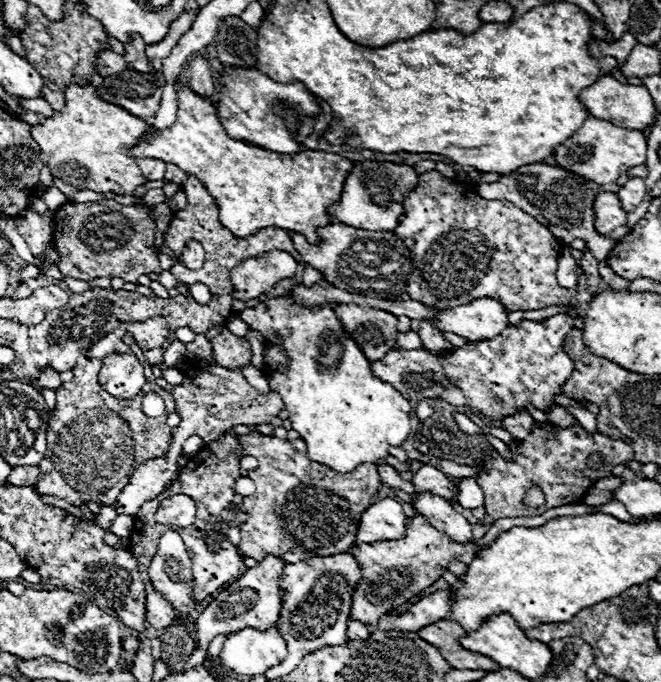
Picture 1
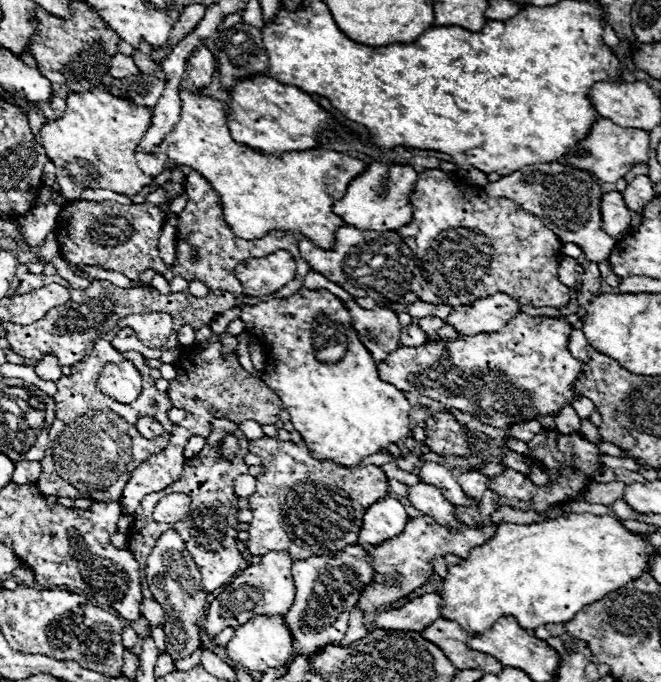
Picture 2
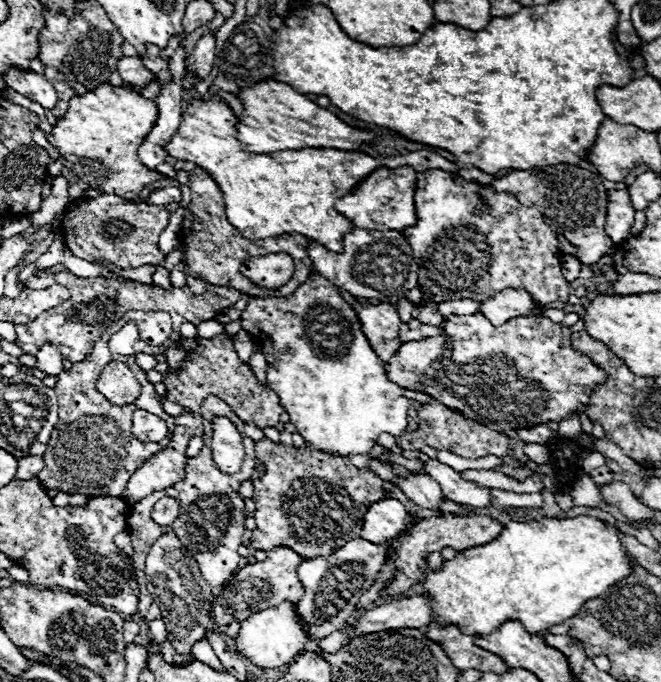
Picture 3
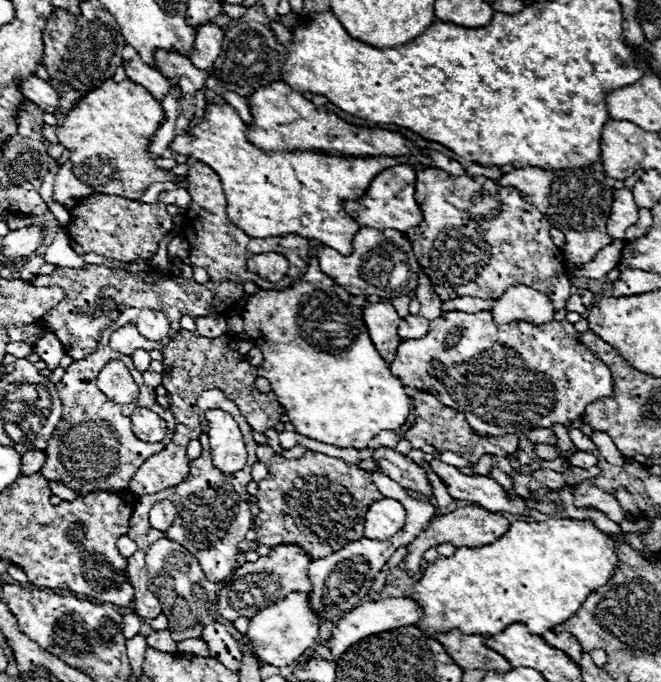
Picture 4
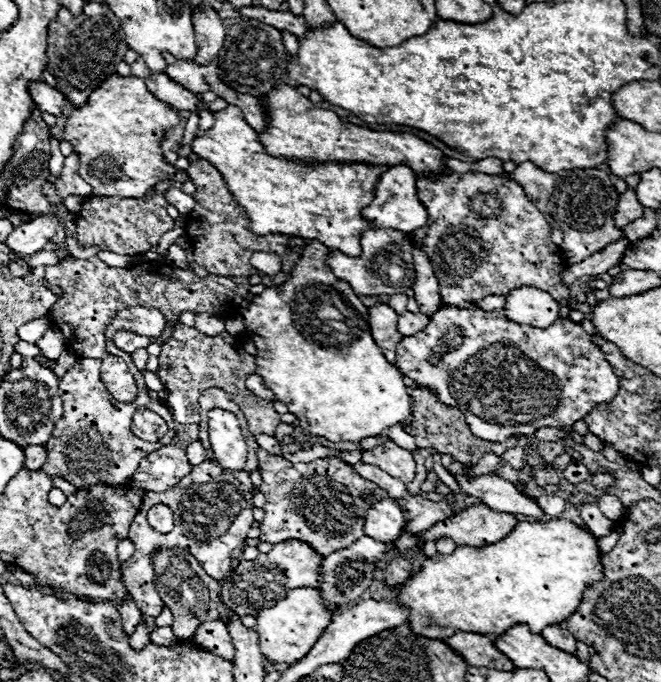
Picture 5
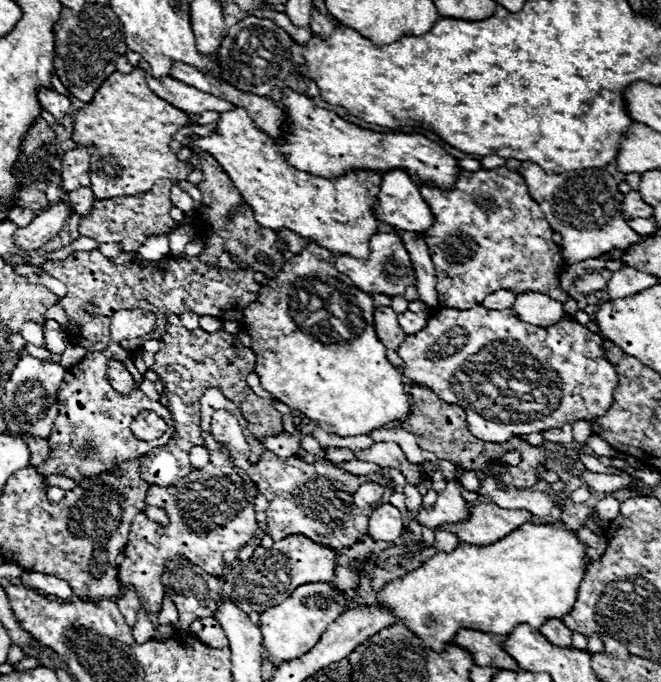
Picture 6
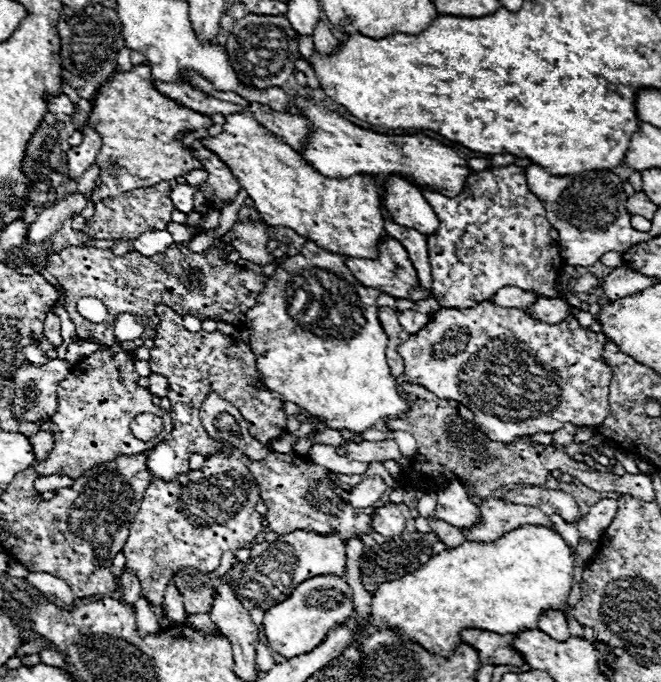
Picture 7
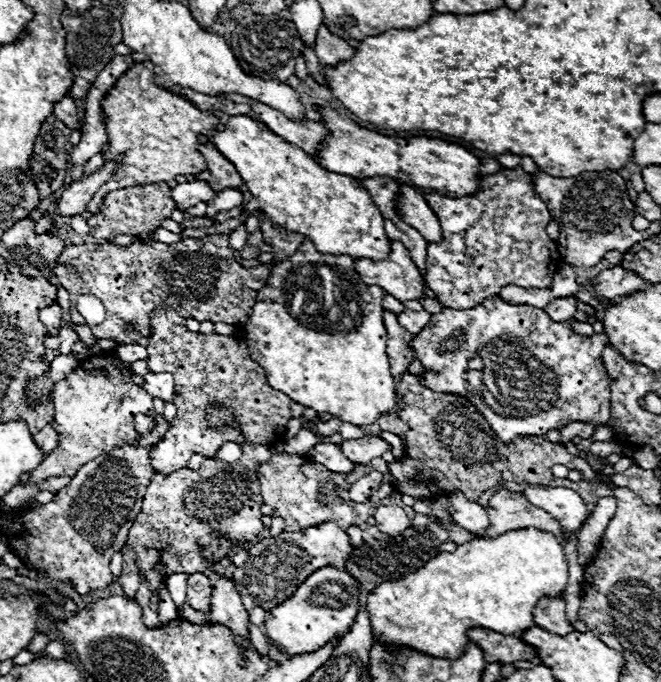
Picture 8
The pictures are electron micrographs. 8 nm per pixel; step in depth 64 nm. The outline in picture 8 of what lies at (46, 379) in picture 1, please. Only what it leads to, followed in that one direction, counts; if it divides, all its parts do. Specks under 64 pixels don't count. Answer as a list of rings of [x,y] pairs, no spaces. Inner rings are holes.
[[[54,302],[54,304],[50,304],[46,310],[42,310],[40,318],[42,318],[44,326],[46,326],[46,332],[48,332],[48,336],[56,336],[56,334],[58,334],[58,328],[60,328],[60,318],[62,318],[62,314],[64,314],[64,310],[60,308],[60,304],[58,304],[58,302]]]

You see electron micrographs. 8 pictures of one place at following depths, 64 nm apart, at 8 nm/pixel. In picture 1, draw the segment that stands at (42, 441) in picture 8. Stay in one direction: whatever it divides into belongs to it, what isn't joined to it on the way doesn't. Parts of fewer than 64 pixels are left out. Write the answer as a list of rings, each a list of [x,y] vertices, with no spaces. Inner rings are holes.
[[[16,466],[10,472],[8,484],[12,484],[12,486],[34,486],[38,474],[40,474],[38,466]]]

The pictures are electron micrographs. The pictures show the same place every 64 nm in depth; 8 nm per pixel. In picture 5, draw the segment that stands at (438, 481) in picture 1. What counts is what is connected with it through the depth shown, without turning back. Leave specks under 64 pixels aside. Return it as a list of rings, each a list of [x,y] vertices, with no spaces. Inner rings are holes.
[[[484,474],[472,482],[468,482],[466,476],[454,476],[454,478],[458,480],[458,484],[462,486],[466,494],[480,498],[492,510],[524,514],[524,516],[534,516],[534,518],[544,516],[542,508],[536,504],[534,498],[520,494],[514,488],[514,484],[510,484],[508,480],[496,474]]]

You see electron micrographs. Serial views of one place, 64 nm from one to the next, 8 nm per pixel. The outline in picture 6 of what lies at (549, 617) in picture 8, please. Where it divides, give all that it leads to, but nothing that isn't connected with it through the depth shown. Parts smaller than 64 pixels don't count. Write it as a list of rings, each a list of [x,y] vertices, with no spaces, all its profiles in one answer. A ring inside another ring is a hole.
[[[558,618],[546,620],[540,628],[540,634],[544,634],[556,646],[572,646],[572,632]]]

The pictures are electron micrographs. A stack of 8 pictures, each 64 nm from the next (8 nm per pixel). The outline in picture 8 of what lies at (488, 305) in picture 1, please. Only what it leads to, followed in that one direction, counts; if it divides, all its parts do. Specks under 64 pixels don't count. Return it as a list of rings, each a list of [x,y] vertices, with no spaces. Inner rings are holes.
[[[572,296],[572,298],[558,298],[558,300],[554,300],[554,302],[550,302],[546,306],[546,314],[554,322],[564,322],[564,320],[574,318],[576,304],[578,304],[578,298],[576,296]]]

